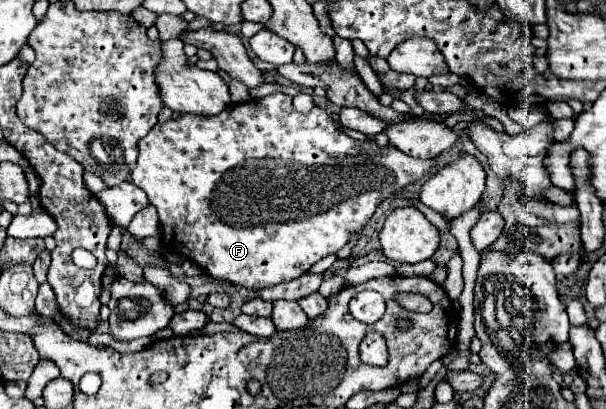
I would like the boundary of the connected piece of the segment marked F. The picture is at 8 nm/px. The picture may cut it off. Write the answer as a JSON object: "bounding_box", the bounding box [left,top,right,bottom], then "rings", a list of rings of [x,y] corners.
{"bounding_box":[131,92,437,290],"rings":[[[277,92],[277,94],[269,94],[265,98],[249,100],[245,104],[229,104],[221,114],[211,116],[211,118],[203,118],[203,116],[195,116],[195,114],[183,114],[179,120],[171,118],[163,126],[159,126],[159,124],[153,126],[151,132],[139,140],[139,160],[137,160],[135,170],[131,172],[131,178],[133,178],[133,184],[137,184],[147,194],[149,202],[159,212],[161,242],[163,242],[165,250],[189,258],[191,262],[195,262],[199,268],[203,268],[213,278],[223,278],[223,280],[235,282],[243,288],[257,290],[257,288],[267,288],[267,286],[275,286],[275,284],[299,278],[321,258],[339,252],[345,244],[349,244],[349,240],[355,234],[363,232],[365,224],[369,222],[369,218],[375,214],[377,206],[385,198],[397,194],[399,190],[405,190],[409,184],[423,178],[435,166],[437,166],[435,158],[429,158],[429,160],[411,158],[409,154],[395,150],[391,144],[381,148],[371,138],[369,140],[355,140],[355,138],[347,136],[337,126],[337,122],[333,120],[333,116],[327,110],[315,106],[311,112],[301,114],[293,108],[291,96]]]}

